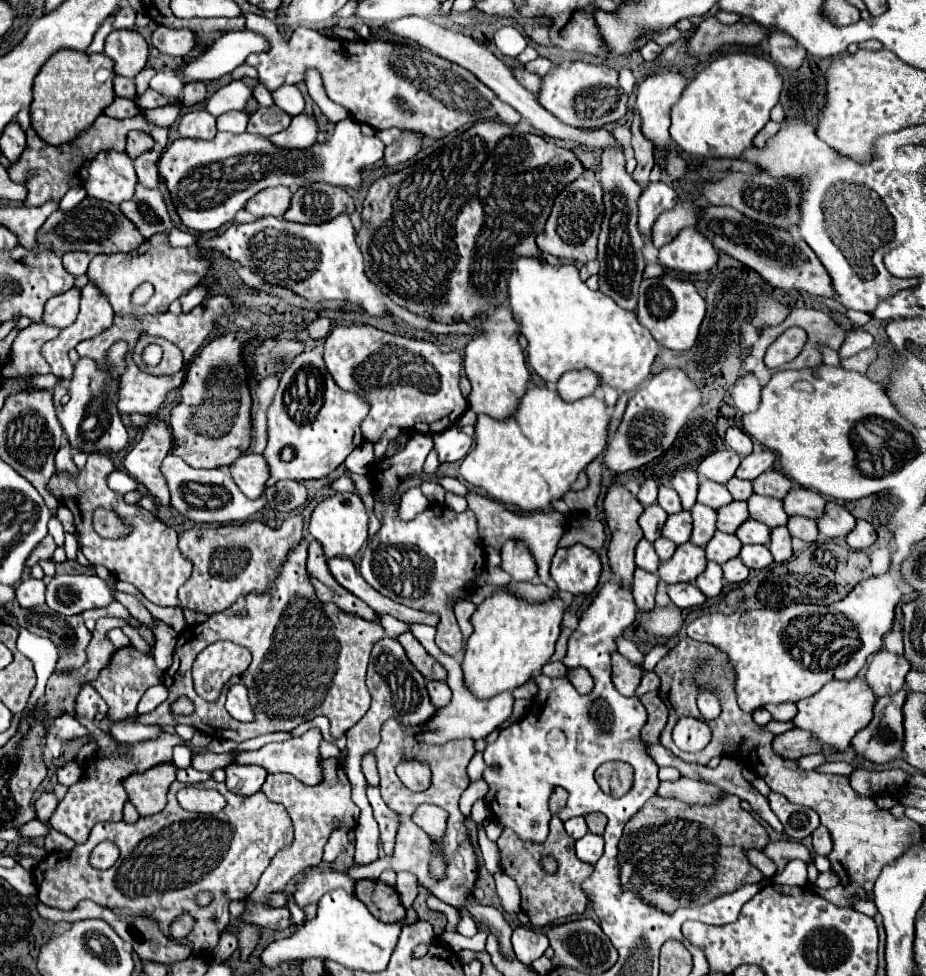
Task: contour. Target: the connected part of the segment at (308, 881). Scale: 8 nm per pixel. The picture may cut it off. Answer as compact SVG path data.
M307 868L303 870L305 878L297 882L297 892L295 892L295 904L299 908L305 908L309 904L317 904L321 900L323 894L327 894L329 890L349 890L349 894L353 892L355 880L349 878L347 874L341 872L333 872L333 870L313 870Z

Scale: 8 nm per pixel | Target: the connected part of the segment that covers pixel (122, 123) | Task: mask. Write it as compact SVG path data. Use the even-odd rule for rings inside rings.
M137 114L133 118L125 118L125 120L117 120L117 118L109 118L109 116L99 116L95 120L95 124L85 132L85 138L77 138L71 144L65 146L51 146L47 142L43 142L33 128L27 130L27 148L21 154L21 158L9 168L9 178L17 184L23 184L27 188L27 196L23 200L23 206L41 206L49 200L59 202L63 198L63 194L73 188L73 186L83 186L85 184L85 176L87 176L87 166L93 160L93 152L97 150L97 140L101 138L101 150L113 148L113 138L121 138L119 142L119 150L125 150L125 136L129 130L145 130L151 132L155 128L155 124L149 124L145 114ZM111 140L111 142L105 142ZM31 176L31 178L29 178Z

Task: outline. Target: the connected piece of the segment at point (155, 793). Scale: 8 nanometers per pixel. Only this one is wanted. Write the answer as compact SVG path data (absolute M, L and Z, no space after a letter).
M165 762L165 766L153 766L143 774L131 774L125 778L125 792L139 816L151 816L167 806L167 790L177 778L177 766Z

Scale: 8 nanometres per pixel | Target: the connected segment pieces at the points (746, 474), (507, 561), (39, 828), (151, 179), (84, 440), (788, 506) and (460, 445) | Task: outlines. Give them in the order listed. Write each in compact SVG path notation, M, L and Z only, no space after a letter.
M767 448L755 450L741 460L741 466L737 468L735 476L743 478L743 480L755 480L759 474L763 474L767 468L771 468L773 462L775 462L775 454L771 450L767 450Z
M507 542L501 548L501 570L505 570L515 582L529 582L537 576L537 566L531 554L521 542Z
M31 820L31 822L27 822L25 826L19 826L21 830L23 830L23 836L25 838L35 838L35 836L43 836L43 834L49 834L53 828L49 826L49 824L43 824L41 820Z
M149 150L135 158L135 172L139 178L139 184L145 188L159 188L159 170L157 170L159 152Z
M117 342L109 350L109 360L111 360L113 368L105 374L89 358L79 358L79 362L75 364L73 382L69 382L71 400L67 404L63 404L61 410L57 412L57 418L69 438L73 452L115 454L127 446L129 436L127 436L127 430L121 422L117 406L115 406L117 404L117 386L119 386L117 378L125 370L125 362L123 362L125 354L127 354L127 342Z
M795 486L789 490L787 498L783 500L783 508L789 516L805 516L805 518L817 518L823 514L825 508L825 498L817 494L815 490Z
M454 427L434 434L433 442L441 462L457 462L465 458L474 443L472 437Z

